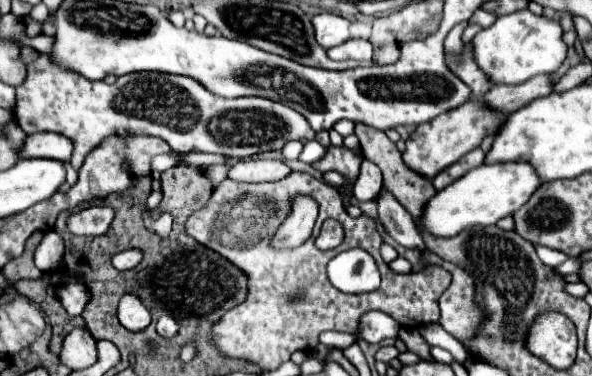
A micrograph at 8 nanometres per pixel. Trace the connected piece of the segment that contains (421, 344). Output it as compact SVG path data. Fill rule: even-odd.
M401 328L399 338L405 342L409 352L415 352L423 360L433 360L429 354L429 344L423 340L423 336L419 334L417 328Z

